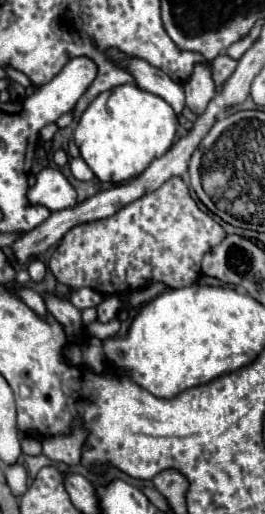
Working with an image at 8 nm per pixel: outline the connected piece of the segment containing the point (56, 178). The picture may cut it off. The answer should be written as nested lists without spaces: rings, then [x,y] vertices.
[[[45,167],[39,171],[35,185],[27,191],[29,205],[43,205],[49,211],[61,211],[77,205],[77,193],[59,169]]]

